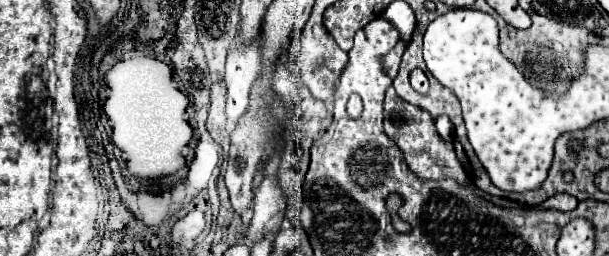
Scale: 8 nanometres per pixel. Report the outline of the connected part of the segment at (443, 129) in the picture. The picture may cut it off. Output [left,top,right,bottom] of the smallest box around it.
[436,117,452,141]

